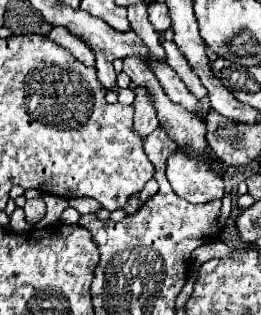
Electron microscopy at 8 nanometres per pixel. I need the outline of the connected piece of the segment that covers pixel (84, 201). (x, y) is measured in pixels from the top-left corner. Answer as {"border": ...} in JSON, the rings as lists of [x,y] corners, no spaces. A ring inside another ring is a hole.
{"border":[[[89,196],[83,198],[71,198],[69,206],[73,206],[75,210],[79,210],[79,214],[87,214],[87,212],[97,212],[101,208],[101,204]]]}

